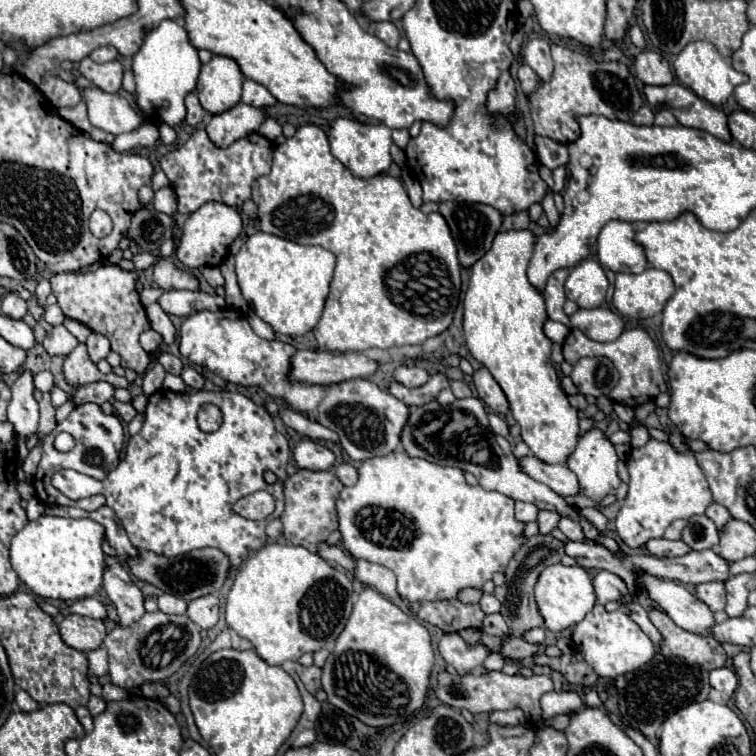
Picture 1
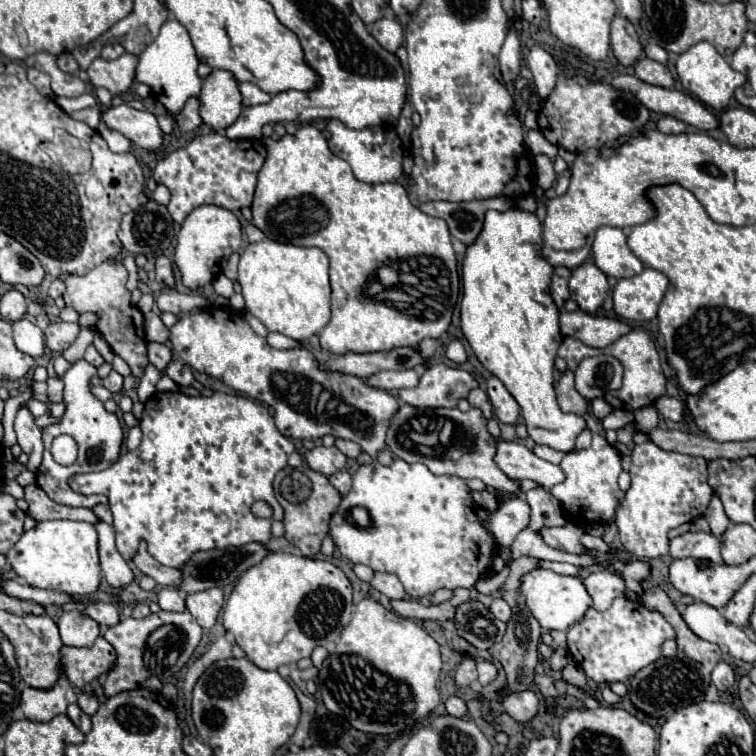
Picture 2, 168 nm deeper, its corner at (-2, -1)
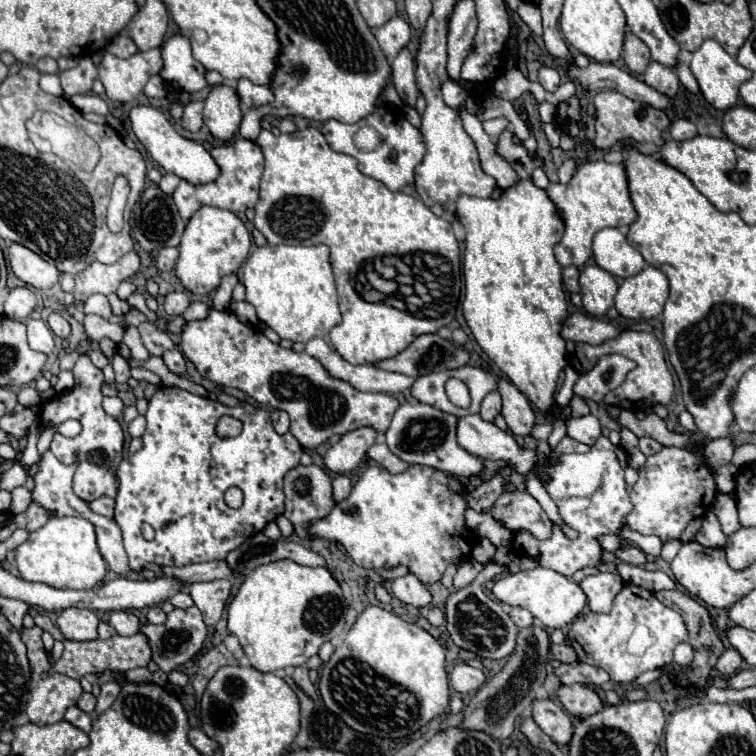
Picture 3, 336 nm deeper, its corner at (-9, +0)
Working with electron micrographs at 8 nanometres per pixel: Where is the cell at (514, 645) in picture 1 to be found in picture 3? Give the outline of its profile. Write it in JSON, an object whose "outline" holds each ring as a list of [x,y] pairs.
{"outline":[[[551,644],[551,654],[553,658],[557,658],[559,662],[575,662],[577,660],[577,654],[573,652],[573,648],[569,644],[561,644],[561,646],[555,646]]]}

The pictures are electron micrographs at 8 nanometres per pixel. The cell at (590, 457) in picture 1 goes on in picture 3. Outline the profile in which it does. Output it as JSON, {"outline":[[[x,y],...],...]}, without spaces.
{"outline":[[[601,436],[587,454],[565,454],[561,456],[561,462],[557,466],[543,466],[543,486],[557,504],[561,518],[579,532],[579,538],[569,540],[563,532],[553,532],[549,540],[537,540],[529,532],[519,530],[513,538],[515,552],[519,556],[533,558],[537,564],[551,568],[563,576],[573,576],[575,570],[585,566],[595,568],[601,560],[601,546],[597,542],[597,536],[617,534],[625,526],[625,516],[633,508],[623,478],[625,468],[627,452],[621,446],[613,446],[607,436]]]}

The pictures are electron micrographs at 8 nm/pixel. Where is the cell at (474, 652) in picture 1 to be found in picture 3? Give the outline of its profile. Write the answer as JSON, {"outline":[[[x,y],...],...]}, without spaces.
{"outline":[[[457,664],[449,674],[449,682],[459,694],[469,694],[485,684],[485,674],[469,664]]]}

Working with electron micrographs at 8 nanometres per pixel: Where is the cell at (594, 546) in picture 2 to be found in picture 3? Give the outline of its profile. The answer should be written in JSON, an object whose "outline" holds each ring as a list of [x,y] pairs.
{"outline":[[[621,544],[613,554],[615,554],[615,558],[619,558],[619,560],[623,560],[627,564],[641,566],[645,562],[645,554],[637,546],[633,546],[633,544]]]}

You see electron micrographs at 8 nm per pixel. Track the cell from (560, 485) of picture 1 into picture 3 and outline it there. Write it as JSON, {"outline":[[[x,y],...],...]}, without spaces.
{"outline":[[[479,414],[459,418],[457,442],[467,452],[485,460],[503,460],[521,476],[527,476],[537,466],[535,450],[521,448],[511,432],[499,430],[493,422],[485,422]]]}

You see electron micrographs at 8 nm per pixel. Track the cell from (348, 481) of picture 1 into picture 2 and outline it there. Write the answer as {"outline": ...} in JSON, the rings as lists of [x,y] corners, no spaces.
{"outline":[[[338,471],[338,473],[330,475],[328,479],[330,479],[330,483],[334,485],[334,489],[336,489],[342,497],[344,497],[344,495],[350,491],[350,487],[352,487],[352,477],[350,477],[350,473],[346,473],[346,471]]]}

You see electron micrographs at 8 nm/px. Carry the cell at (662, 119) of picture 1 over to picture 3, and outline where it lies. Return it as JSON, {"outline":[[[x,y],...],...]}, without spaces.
{"outline":[[[679,118],[675,122],[671,122],[669,126],[669,134],[675,138],[675,140],[687,140],[687,138],[693,138],[697,134],[697,128],[693,122],[685,120],[685,118]]]}

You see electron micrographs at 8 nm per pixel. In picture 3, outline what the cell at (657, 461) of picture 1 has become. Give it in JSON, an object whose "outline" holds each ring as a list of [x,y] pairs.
{"outline":[[[663,448],[647,456],[647,462],[639,468],[639,480],[629,492],[633,510],[627,516],[627,526],[643,536],[657,536],[663,544],[679,540],[689,520],[707,514],[715,494],[713,472],[699,454],[683,448]]]}

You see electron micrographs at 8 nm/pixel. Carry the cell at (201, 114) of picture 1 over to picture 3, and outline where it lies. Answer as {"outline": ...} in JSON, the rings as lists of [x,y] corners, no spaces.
{"outline":[[[191,100],[185,106],[181,126],[189,132],[199,132],[201,130],[201,126],[203,126],[203,102],[201,100]]]}

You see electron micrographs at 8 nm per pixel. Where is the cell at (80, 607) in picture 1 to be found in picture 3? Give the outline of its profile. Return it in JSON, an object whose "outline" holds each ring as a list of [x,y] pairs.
{"outline":[[[125,610],[125,612],[111,612],[109,614],[109,624],[117,630],[117,634],[121,636],[133,636],[139,632],[139,618]]]}

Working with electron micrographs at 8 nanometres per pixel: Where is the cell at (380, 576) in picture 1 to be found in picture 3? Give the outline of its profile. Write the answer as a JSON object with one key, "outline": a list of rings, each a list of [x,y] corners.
{"outline":[[[407,574],[403,578],[397,578],[391,582],[391,590],[393,596],[399,598],[405,604],[411,604],[415,608],[427,606],[431,602],[431,594],[427,590],[427,586],[423,586],[413,574]]]}

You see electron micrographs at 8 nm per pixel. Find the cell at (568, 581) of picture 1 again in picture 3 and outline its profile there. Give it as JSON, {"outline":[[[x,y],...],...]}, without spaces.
{"outline":[[[535,566],[533,570],[523,570],[523,572],[517,572],[517,574],[501,576],[501,578],[495,580],[491,592],[503,604],[521,606],[521,608],[529,610],[549,630],[563,628],[567,624],[571,624],[577,618],[577,614],[581,614],[583,608],[587,606],[587,596],[577,582],[573,582],[571,578],[567,578],[567,576],[563,576],[555,570],[543,568],[543,566]]]}

